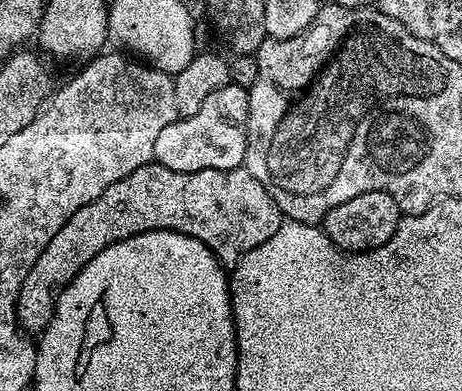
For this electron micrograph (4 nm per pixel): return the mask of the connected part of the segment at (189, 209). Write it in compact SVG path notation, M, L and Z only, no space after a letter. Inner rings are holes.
M148 162L143 168L135 168L135 172L123 176L123 180L111 184L111 188L91 200L91 204L83 204L83 208L79 208L79 212L75 212L75 216L71 216L71 220L67 220L67 224L63 224L59 232L55 232L51 244L43 248L39 260L35 260L31 272L27 272L23 288L19 288L17 324L25 332L46 330L53 319L59 296L69 287L71 280L75 280L81 269L91 264L91 260L95 260L95 256L99 256L103 248L119 240L127 240L131 236L152 230L179 232L207 244L207 248L220 260L222 266L232 268L239 264L239 260L243 260L247 252L251 252L251 248L259 248L263 240L271 240L282 221L283 215L275 200L271 200L271 192L267 192L267 188L263 188L263 184L259 184L259 180L255 180L255 176L251 176L251 172L243 168L171 172L171 168L163 168L158 162Z

